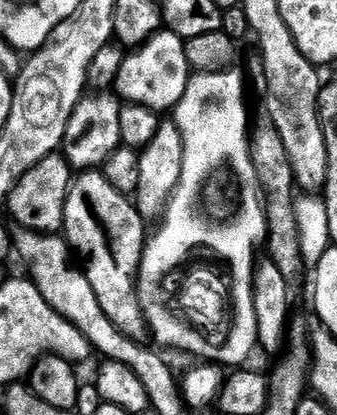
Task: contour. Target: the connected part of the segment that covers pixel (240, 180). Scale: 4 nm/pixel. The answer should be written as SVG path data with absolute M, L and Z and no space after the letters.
M231 66L224 72L199 72L191 75L182 97L172 109L172 119L182 131L184 142L184 162L180 170L180 178L176 182L176 190L166 204L166 211L160 217L158 229L153 229L142 249L142 261L136 275L136 291L138 305L142 307L142 318L158 336L162 336L162 344L166 348L178 347L182 352L191 352L194 358L203 354L202 340L192 336L192 332L168 314L162 312L162 306L168 304L172 297L179 295L178 276L182 282L189 281L192 265L212 266L209 271L216 282L222 286L224 298L230 299L232 310L236 310L236 322L228 322L224 332L220 334L220 344L226 344L217 360L222 366L242 366L250 355L255 355L258 346L258 327L256 326L256 310L254 309L254 255L258 247L263 247L266 239L266 201L262 191L262 183L256 174L256 166L252 162L250 146L251 137L246 136L246 100L242 97L242 76L237 67Z

